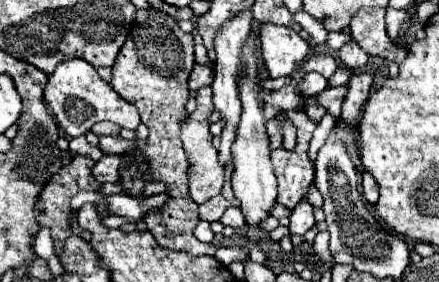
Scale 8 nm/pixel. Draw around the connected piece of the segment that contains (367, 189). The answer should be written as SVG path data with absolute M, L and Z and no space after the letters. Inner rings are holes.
M362 172L362 196L368 204L376 204L378 202L378 184L374 182L374 178L368 172Z

